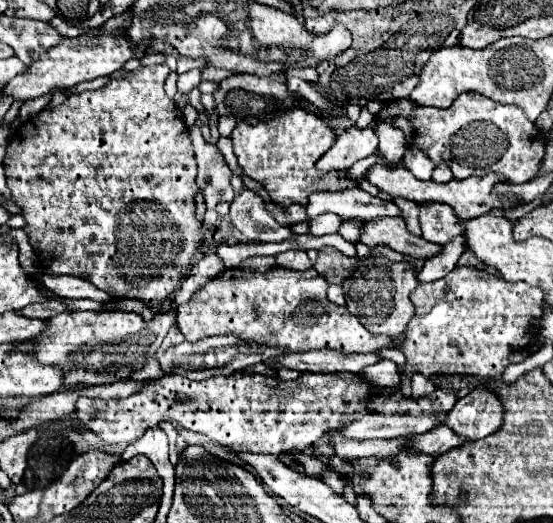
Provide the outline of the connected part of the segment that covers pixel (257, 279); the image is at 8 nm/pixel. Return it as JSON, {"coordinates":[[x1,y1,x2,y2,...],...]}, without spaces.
{"coordinates":[[272,267,264,273,228,269,178,307,178,327,190,343,204,337,234,333,240,339,250,339,292,353,324,347,340,353,372,353,396,345,384,335,368,333,346,307,328,301,326,285,326,279,322,279,314,267,306,271]]}

